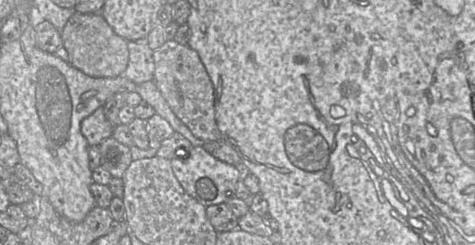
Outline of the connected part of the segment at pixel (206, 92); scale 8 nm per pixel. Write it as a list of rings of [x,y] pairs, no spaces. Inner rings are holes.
[[[166,40],[153,50],[153,82],[174,114],[199,139],[204,141],[221,140],[214,109],[214,90],[212,81],[199,58],[198,53],[187,44]]]

